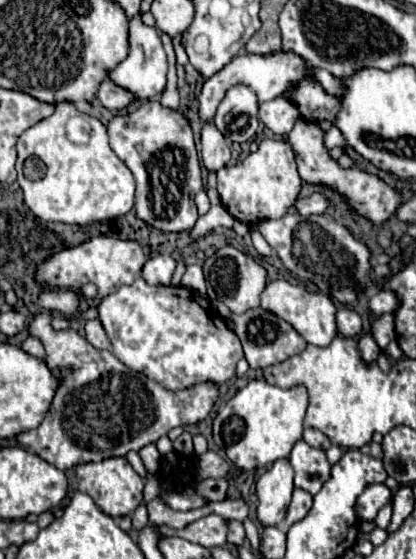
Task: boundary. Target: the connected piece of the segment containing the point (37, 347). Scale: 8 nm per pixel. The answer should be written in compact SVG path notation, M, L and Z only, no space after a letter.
M29 336L22 343L22 349L31 355L34 355L34 357L38 357L38 359L44 359L45 357L45 349L42 343L32 336Z

